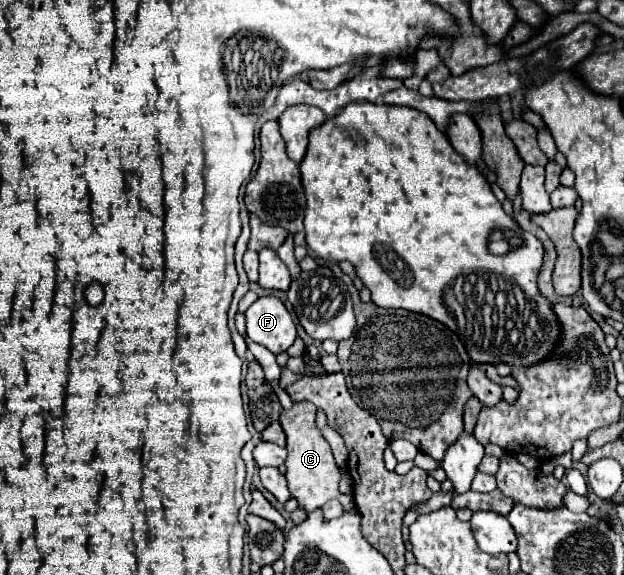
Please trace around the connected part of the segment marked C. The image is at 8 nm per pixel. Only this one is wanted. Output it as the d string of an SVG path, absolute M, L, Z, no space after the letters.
M297 401L289 411L281 413L281 427L287 435L289 451L289 457L285 461L287 467L285 477L289 483L289 491L299 501L299 505L305 507L305 511L315 511L317 507L323 507L329 499L339 499L343 509L349 511L355 507L353 497L345 497L343 493L339 493L339 479L343 475L343 469L335 465L331 447L315 425L315 411L317 407L311 405L309 401Z

